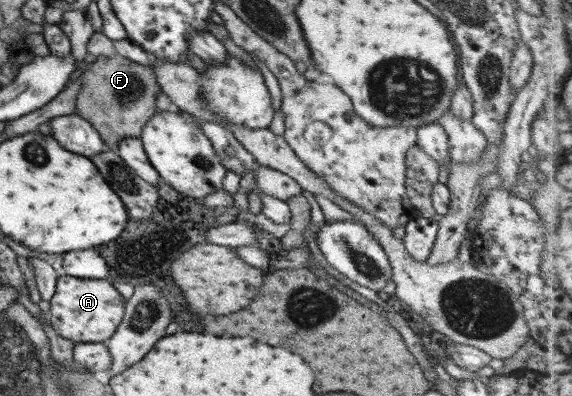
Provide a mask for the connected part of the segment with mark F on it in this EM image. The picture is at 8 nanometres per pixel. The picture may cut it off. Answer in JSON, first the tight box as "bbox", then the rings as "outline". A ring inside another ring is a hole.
{"bbox":[75,54,160,152],"outline":[[[118,54],[111,57],[100,56],[81,74],[80,82],[82,86],[77,93],[75,111],[99,131],[106,147],[115,152],[120,139],[139,137],[150,116],[157,112],[156,96],[160,87],[151,66],[134,63]],[[86,109],[90,109],[90,113],[94,115],[86,115]],[[110,125],[122,125],[124,131],[102,131]]]}

